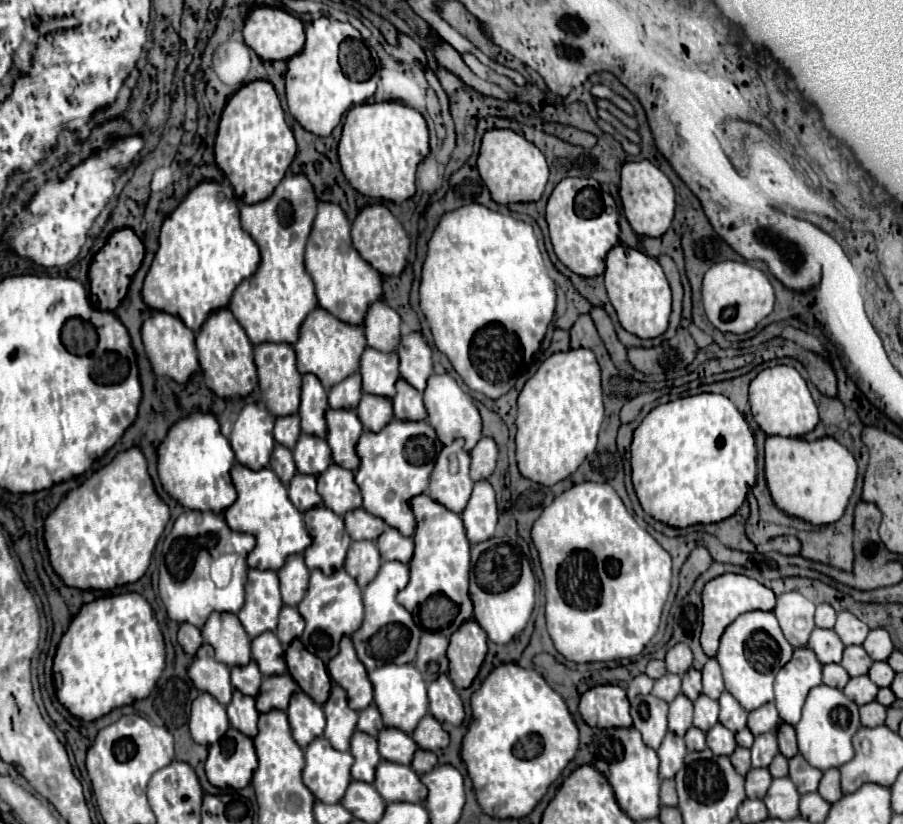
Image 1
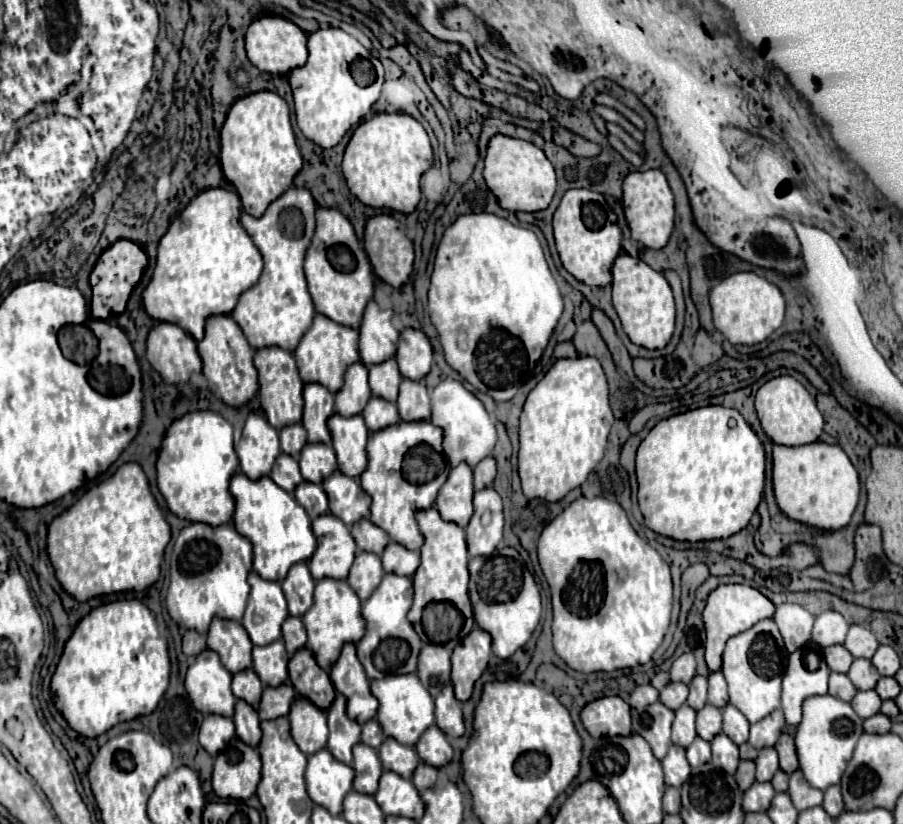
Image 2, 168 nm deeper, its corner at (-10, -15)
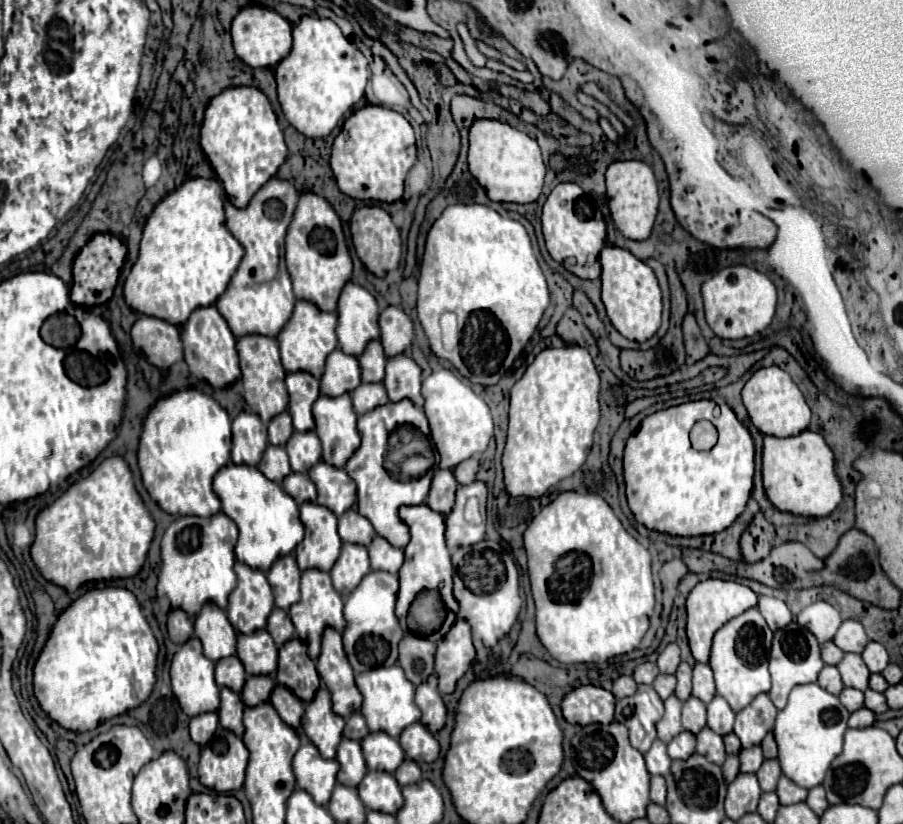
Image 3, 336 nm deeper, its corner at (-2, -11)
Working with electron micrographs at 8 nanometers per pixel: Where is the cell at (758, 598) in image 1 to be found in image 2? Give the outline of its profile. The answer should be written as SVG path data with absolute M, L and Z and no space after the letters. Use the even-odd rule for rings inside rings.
M720 584L716 590L712 590L708 594L706 600L706 608L702 612L702 620L704 620L704 628L706 628L706 664L710 672L720 670L722 666L722 652L724 652L724 644L728 638L752 628L756 622L764 620L764 618L772 618L774 616L776 606L764 596L760 594L756 588L752 586L742 586L742 584Z

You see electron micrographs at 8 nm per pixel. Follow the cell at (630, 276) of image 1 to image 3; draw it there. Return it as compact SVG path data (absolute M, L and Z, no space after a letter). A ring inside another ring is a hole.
M606 246L600 252L600 264L602 264L602 276L600 276L602 302L606 306L610 322L628 340L636 342L650 340L660 328L660 318L662 318L662 292L652 268L646 266L636 256L632 256L628 250L622 250L618 246Z

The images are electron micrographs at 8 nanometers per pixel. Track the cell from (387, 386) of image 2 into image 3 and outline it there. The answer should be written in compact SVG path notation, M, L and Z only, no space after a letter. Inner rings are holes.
M372 340L364 354L358 358L362 366L362 380L364 382L382 382L384 380L384 368L386 368L386 356L382 350L380 340Z

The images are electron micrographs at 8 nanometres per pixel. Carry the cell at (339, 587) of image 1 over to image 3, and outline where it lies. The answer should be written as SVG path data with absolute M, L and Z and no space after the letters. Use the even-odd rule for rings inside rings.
M308 570L302 572L302 580L300 580L300 592L302 598L290 606L288 614L296 626L296 636L308 646L308 656L316 662L320 656L320 644L322 644L322 632L324 628L334 628L338 632L344 632L346 628L346 620L342 616L342 596L336 592L336 588L332 586L332 578L328 572L320 572L320 570Z

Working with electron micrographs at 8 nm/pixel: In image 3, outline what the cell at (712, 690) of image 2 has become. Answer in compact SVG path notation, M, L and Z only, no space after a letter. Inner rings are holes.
M696 664L694 666L694 678L692 678L694 690L692 696L700 698L702 702L710 702L716 696L716 684L714 684L714 674L708 664Z

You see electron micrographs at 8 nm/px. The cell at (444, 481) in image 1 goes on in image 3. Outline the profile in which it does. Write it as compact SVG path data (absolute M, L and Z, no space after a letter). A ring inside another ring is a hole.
M438 470L434 480L432 480L432 488L428 494L428 506L436 512L440 512L442 516L448 516L448 512L452 512L454 508L454 500L456 500L456 478L452 470Z

